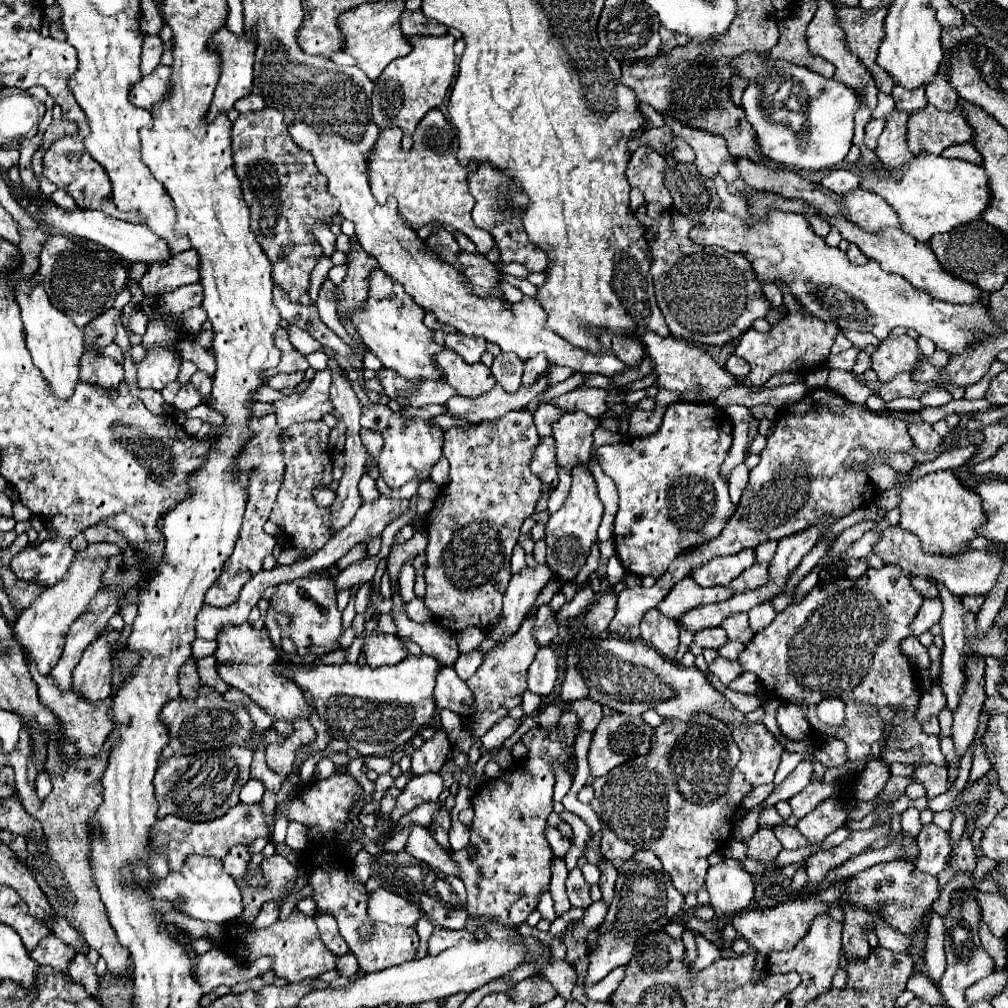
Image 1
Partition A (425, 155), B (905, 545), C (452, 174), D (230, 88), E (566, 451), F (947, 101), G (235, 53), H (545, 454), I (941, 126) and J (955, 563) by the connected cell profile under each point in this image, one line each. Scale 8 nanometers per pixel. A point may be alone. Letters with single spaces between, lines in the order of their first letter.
A C
B J
D G
E
F
H
I

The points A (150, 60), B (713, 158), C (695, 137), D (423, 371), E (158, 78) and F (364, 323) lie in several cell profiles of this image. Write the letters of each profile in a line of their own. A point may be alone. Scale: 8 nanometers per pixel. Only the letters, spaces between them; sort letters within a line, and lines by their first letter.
A
B C
D F
E

